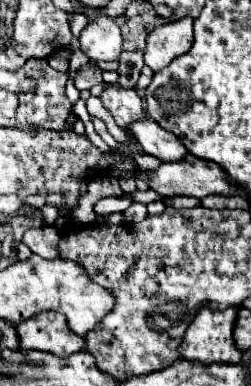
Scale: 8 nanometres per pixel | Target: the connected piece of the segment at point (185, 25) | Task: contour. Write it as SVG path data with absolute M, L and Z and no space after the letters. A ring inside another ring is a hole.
M186 16L176 22L162 24L152 30L152 36L146 40L144 62L154 72L166 68L174 58L186 54L194 42L194 18Z

